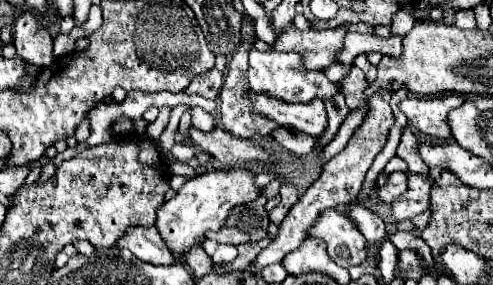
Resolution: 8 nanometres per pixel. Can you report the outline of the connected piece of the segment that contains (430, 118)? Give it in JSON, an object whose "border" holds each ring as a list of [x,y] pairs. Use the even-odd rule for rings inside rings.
{"border":[[[452,94],[432,100],[422,98],[404,98],[400,102],[400,110],[406,114],[408,122],[414,124],[422,134],[446,140],[450,138],[448,112],[458,108],[464,102],[464,96]]]}

